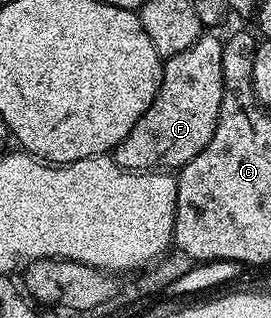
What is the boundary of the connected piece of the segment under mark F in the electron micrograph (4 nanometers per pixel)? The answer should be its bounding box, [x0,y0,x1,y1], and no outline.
[114,33,223,171]

